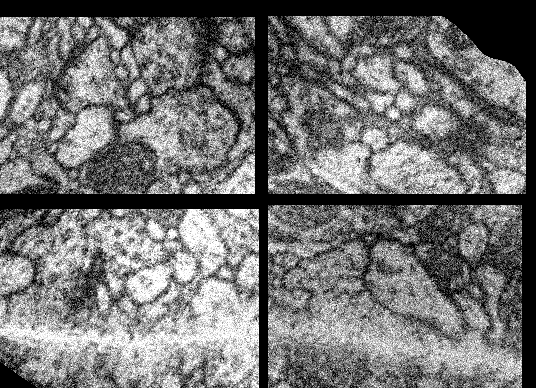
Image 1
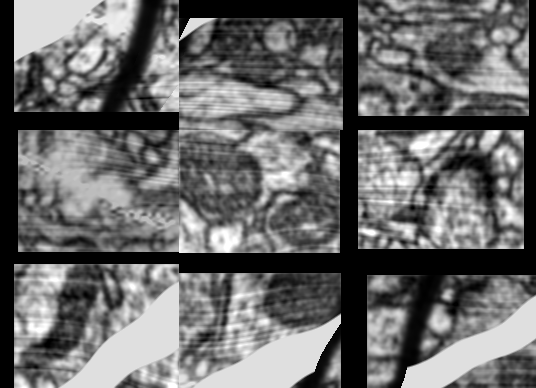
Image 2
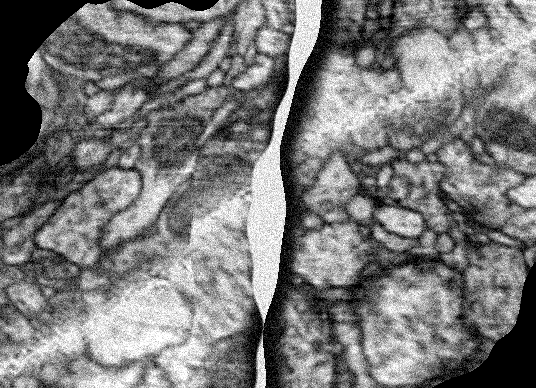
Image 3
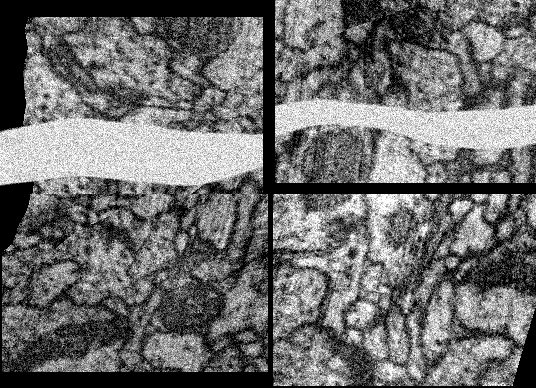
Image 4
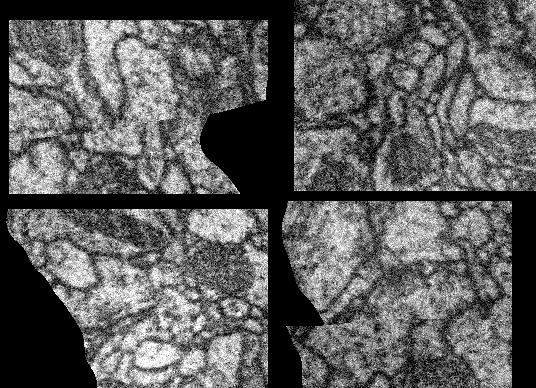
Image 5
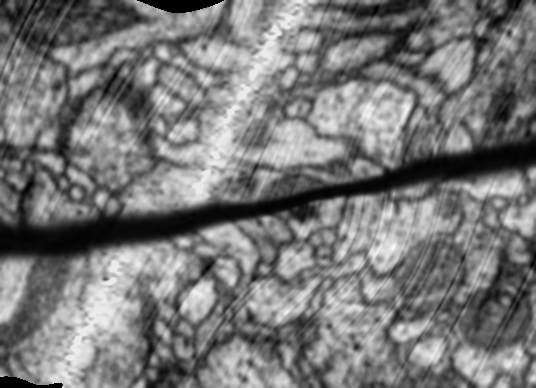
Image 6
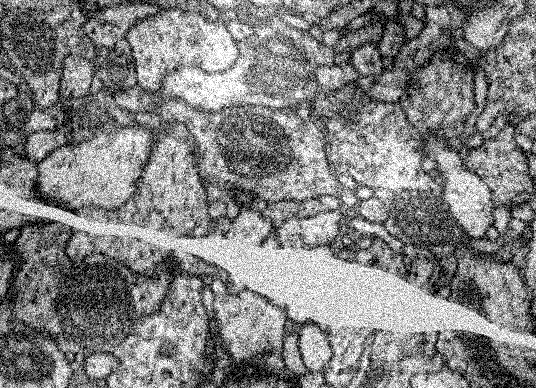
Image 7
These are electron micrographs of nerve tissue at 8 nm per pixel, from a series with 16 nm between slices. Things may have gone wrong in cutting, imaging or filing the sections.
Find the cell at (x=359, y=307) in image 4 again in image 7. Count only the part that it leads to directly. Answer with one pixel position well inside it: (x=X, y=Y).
(x=367, y=61)

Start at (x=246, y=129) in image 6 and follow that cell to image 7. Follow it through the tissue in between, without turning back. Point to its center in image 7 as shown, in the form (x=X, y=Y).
(x=280, y=65)

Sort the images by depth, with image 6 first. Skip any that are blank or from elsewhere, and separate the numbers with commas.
6, 4, 1, 2, 5, 3, 7

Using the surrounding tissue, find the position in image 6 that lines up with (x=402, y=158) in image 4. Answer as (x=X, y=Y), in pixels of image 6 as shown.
(x=307, y=141)

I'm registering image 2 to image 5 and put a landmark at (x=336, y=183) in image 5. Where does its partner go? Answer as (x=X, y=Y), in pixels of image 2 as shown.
(x=289, y=290)

